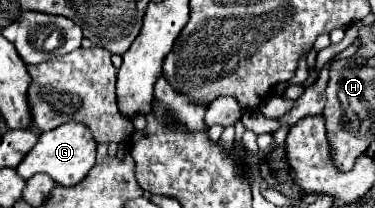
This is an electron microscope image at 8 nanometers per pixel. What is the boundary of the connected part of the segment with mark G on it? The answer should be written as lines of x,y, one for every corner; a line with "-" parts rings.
67,123
61,125
53,131
41,133
37,145
25,155
25,159
17,165
17,173
23,179
33,177
35,173
47,173
57,185
63,187
71,187
75,183
79,183
95,165
95,149
97,143
91,135
91,129
87,129
87,125
83,123

